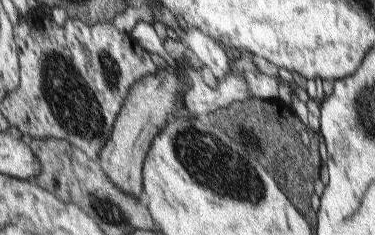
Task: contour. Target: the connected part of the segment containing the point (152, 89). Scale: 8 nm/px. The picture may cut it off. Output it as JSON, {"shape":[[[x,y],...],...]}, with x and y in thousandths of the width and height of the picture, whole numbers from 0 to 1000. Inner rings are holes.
{"shape":[[[488,260],[461,272],[448,294],[432,294],[411,328],[368,345],[344,396],[323,489],[312,498],[291,613],[272,634],[261,677],[272,728],[325,821],[347,838],[363,838],[363,847],[384,838],[381,694],[389,651],[400,643],[411,583],[432,566],[445,519],[475,489],[477,438],[488,430],[491,396],[501,374],[491,353],[493,328],[501,328],[496,306],[501,289],[515,285],[501,277],[501,260]]]}

